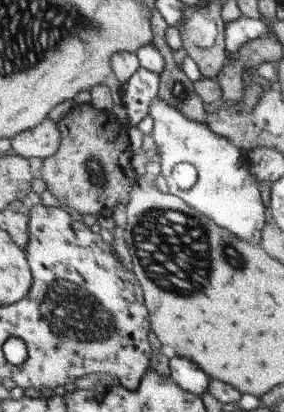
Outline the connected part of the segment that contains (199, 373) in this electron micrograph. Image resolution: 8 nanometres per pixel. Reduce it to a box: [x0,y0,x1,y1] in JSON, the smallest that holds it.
[170,353,211,396]

